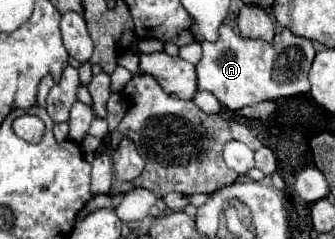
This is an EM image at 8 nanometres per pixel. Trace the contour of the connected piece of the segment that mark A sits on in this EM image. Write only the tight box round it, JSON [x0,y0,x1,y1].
[196,26,316,110]

